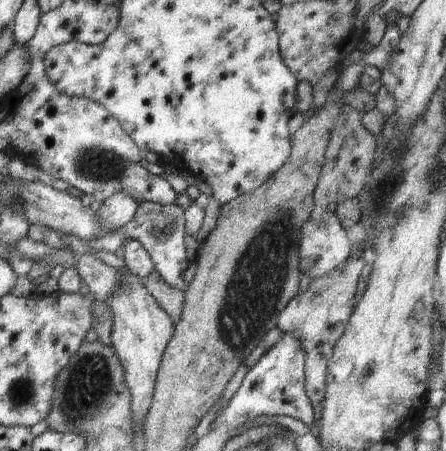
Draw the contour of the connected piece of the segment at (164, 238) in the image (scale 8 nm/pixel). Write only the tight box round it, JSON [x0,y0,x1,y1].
[69,202,190,291]

